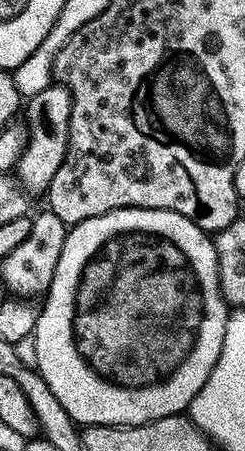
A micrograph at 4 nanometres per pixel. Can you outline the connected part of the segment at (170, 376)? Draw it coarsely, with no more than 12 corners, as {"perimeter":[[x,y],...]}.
{"perimeter":[[73,225],[34,327],[82,426],[185,413],[220,358],[213,239]]}

